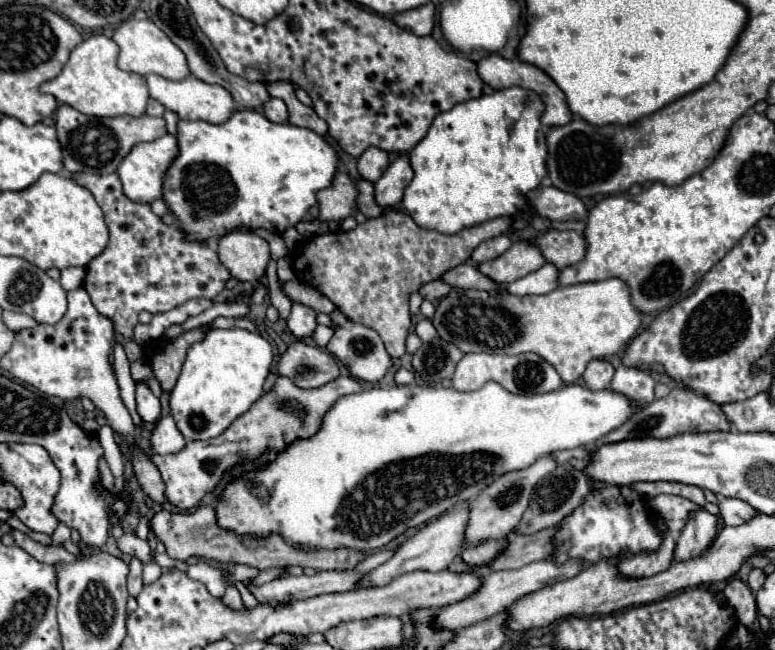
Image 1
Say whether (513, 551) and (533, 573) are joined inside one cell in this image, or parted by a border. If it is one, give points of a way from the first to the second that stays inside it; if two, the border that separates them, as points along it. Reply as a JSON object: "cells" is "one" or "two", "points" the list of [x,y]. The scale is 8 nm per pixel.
{"cells":"two","points":[[482,578],[485,575],[489,575],[489,573],[520,569],[529,563],[542,561],[550,557]]}

